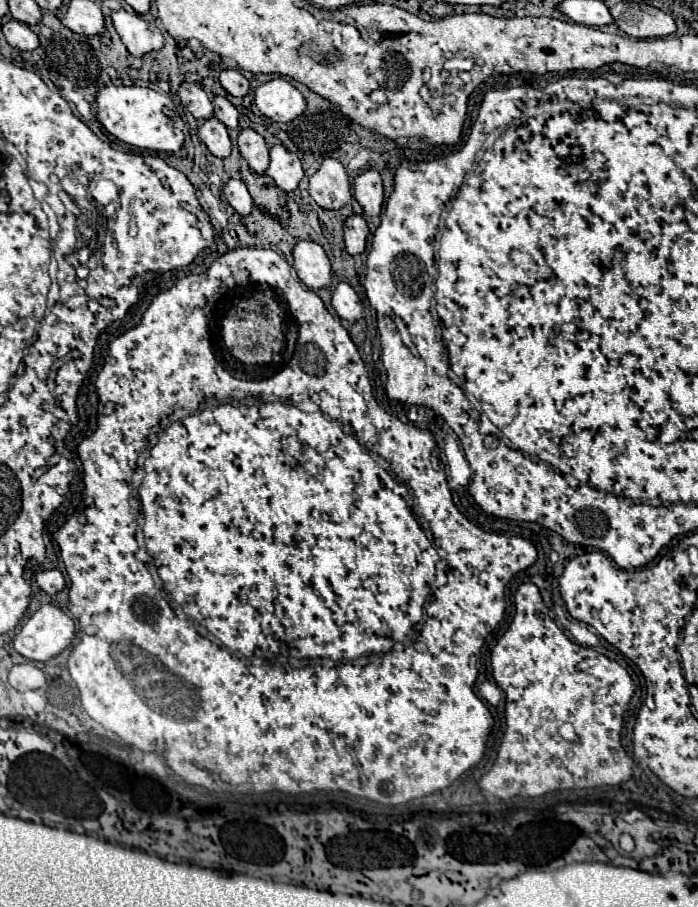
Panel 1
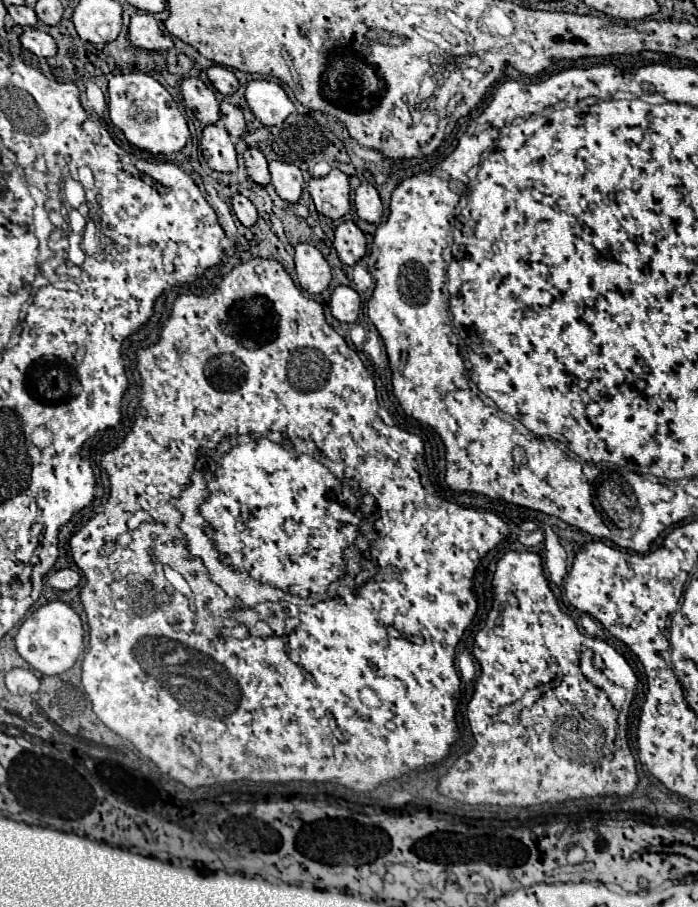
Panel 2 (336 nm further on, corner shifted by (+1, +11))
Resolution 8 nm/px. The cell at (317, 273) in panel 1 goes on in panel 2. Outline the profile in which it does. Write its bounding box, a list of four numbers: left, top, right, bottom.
[295,244,331,294]

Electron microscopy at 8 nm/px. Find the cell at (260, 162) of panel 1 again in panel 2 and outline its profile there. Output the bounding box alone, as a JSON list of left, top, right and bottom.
[243,148,271,186]

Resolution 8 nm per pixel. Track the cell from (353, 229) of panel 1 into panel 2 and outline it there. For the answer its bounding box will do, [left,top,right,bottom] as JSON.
[333,222,367,266]

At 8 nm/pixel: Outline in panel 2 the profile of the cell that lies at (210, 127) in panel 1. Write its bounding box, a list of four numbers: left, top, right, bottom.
[201,124,237,172]

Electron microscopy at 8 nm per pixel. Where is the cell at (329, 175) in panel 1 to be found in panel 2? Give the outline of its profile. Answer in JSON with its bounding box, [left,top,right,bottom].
[309,168,351,220]

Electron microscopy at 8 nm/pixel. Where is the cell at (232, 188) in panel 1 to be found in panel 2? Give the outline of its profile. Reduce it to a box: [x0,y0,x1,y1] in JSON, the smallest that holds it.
[231,194,257,228]

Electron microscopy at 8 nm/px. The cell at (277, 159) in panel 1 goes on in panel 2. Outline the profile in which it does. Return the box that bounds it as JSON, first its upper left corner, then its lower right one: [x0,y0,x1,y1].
[269,162,303,204]

